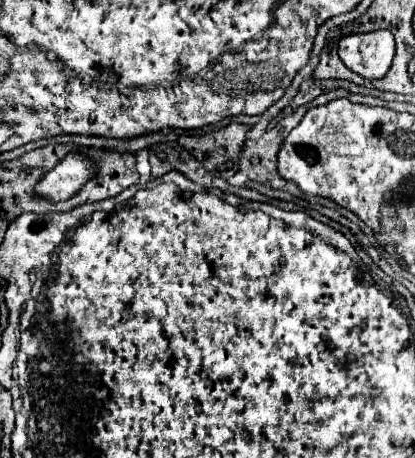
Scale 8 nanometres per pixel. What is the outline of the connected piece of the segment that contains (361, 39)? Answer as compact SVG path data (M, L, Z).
M389 30L349 34L339 40L343 64L367 80L383 78L395 56L395 40Z

